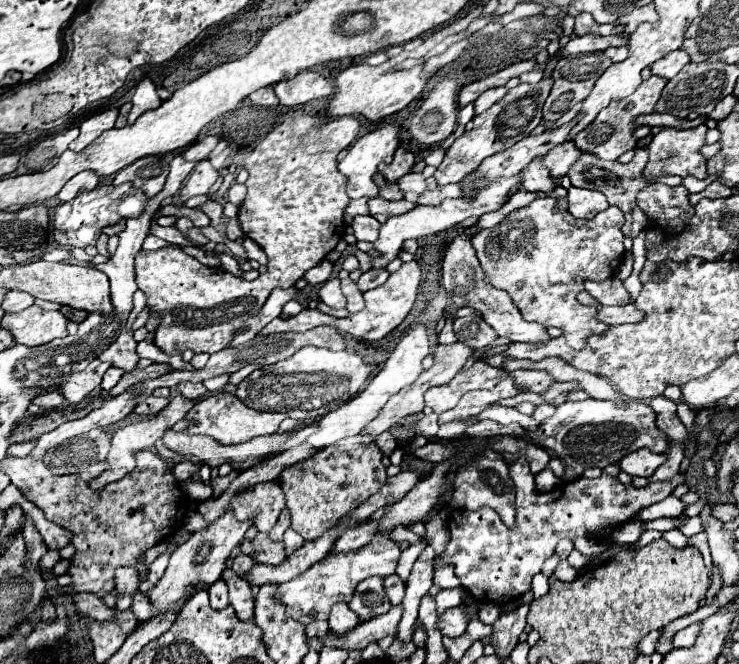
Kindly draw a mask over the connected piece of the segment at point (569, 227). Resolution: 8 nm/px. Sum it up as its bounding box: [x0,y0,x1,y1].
[471,197,625,349]

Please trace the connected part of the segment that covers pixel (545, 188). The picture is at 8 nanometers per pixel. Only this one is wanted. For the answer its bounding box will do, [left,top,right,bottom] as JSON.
[523,159,555,193]

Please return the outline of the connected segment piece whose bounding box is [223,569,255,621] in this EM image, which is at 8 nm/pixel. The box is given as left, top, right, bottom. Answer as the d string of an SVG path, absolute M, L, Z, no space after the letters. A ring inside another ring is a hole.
M225 569L223 577L225 577L225 583L229 587L229 603L235 609L237 617L241 621L253 621L255 597L253 597L251 587L241 577L237 577L237 573L231 569Z

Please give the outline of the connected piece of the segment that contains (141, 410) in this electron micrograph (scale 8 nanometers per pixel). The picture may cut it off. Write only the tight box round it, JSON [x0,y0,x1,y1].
[135,395,171,415]

